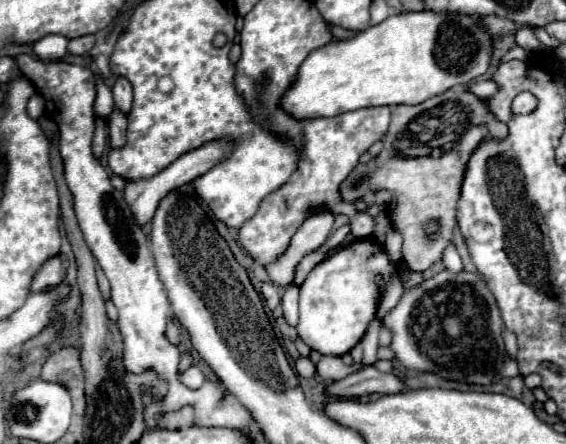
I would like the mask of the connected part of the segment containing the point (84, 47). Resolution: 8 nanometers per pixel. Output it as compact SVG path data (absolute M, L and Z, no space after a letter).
M87 34L87 36L79 36L79 38L73 38L69 40L69 46L67 50L71 54L87 54L95 44L95 36L93 34Z

